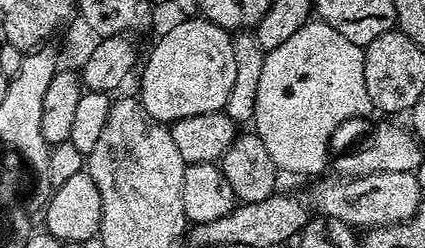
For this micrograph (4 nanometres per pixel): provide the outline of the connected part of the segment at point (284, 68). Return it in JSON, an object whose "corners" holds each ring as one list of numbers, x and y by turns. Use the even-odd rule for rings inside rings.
{"corners":[[320,21,305,23,303,29,299,29,299,33,294,33,287,41,283,41,283,45,279,45,279,49,266,51,265,60,263,61,263,73,259,76,259,93,255,93,255,113,253,114,252,126,255,128,255,134,263,141,263,145,267,145,267,153,271,153,271,161,275,161,275,165,282,172,290,171,293,175,317,175,324,167,328,168,331,163,329,142,332,141,333,134,344,123,349,123,352,119,357,119,360,115,370,114,373,111,371,97,367,97,367,81,363,81,364,60,365,53,362,47,347,41,347,37,343,37,343,33,331,29,331,25]]}

